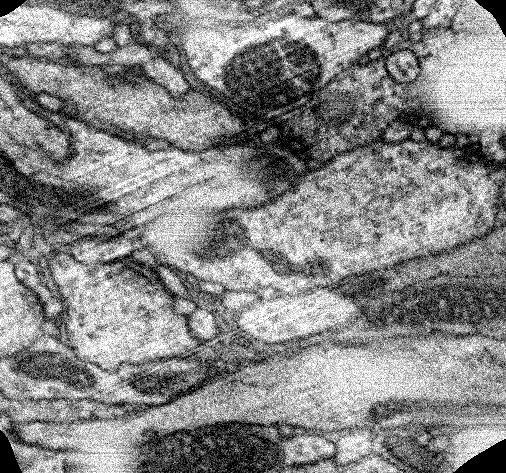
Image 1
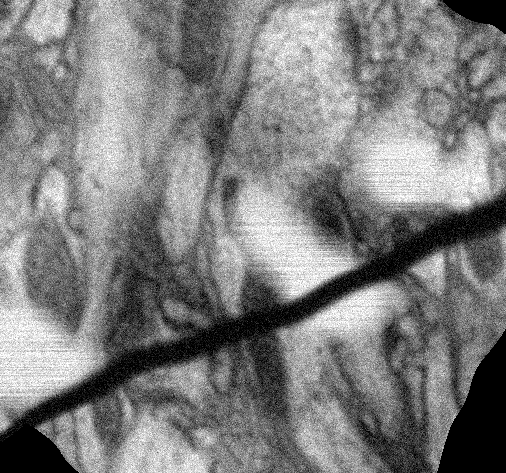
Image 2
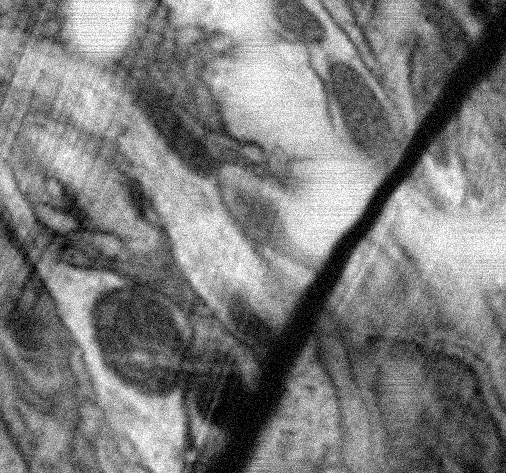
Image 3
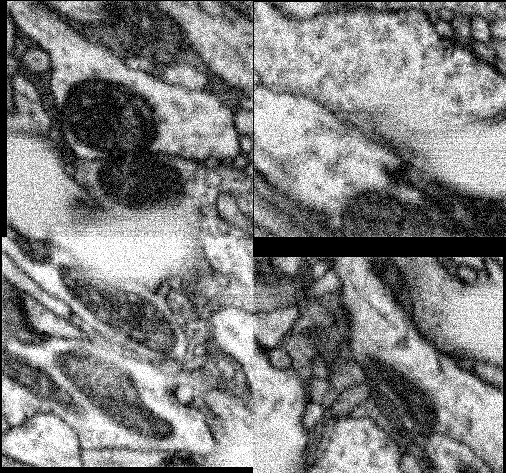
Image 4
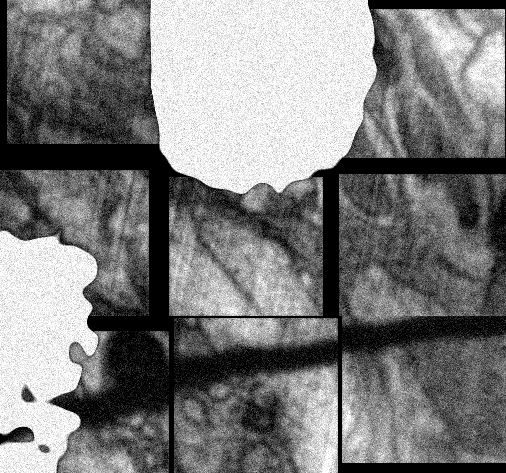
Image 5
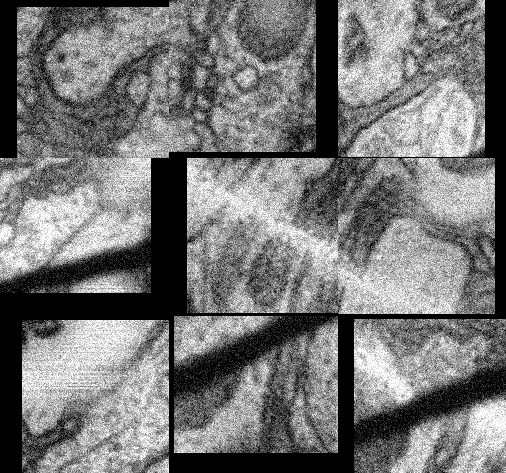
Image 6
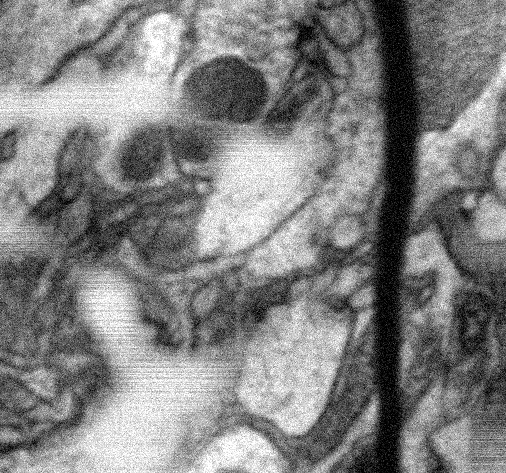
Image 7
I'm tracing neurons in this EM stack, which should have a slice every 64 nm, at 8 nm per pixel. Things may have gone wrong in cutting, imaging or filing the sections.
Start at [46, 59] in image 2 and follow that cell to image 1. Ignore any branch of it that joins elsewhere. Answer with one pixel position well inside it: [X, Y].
[438, 444]

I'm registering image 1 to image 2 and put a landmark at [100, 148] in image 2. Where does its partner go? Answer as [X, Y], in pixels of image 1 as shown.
[351, 399]

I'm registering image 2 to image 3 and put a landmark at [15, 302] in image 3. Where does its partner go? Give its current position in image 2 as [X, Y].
[480, 274]

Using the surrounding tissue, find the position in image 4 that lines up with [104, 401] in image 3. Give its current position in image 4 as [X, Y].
[178, 88]

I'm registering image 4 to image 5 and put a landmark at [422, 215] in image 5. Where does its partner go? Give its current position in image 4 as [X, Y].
[169, 384]

